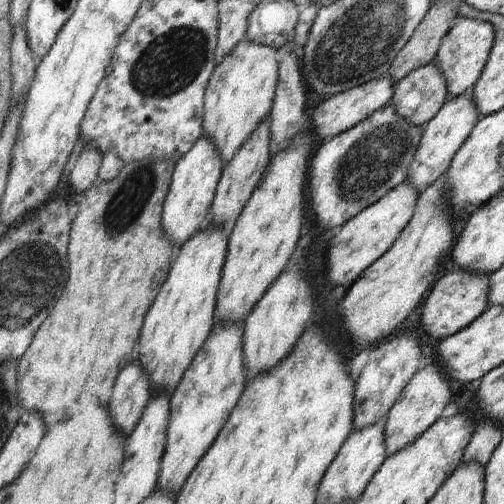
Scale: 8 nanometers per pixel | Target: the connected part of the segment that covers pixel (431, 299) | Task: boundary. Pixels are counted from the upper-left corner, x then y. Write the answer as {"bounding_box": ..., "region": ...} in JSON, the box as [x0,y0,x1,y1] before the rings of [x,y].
{"bounding_box":[421,268,488,340],"region":[[[455,268],[455,271],[442,276],[432,286],[422,306],[421,322],[424,330],[436,340],[442,340],[460,332],[488,308],[488,287],[488,275],[473,271]]]}

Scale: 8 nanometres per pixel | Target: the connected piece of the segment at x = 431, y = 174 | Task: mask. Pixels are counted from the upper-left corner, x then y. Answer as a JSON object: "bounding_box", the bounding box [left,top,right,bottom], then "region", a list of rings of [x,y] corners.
{"bounding_box":[407,89,480,194],"region":[[[468,89],[466,93],[447,100],[430,122],[420,126],[422,129],[421,139],[416,149],[415,158],[412,159],[407,170],[407,181],[414,186],[418,194],[424,192],[426,188],[445,174],[456,151],[466,142],[473,126],[480,118],[476,105],[471,99],[471,92],[472,89]]]}

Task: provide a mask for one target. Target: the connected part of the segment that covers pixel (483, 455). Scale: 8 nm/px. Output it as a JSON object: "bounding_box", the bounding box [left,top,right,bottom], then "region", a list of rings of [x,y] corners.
{"bounding_box":[461,420,502,465],"region":[[[484,420],[471,436],[468,446],[466,446],[461,462],[480,463],[485,465],[496,450],[502,438],[502,426],[492,424],[491,420]]]}

